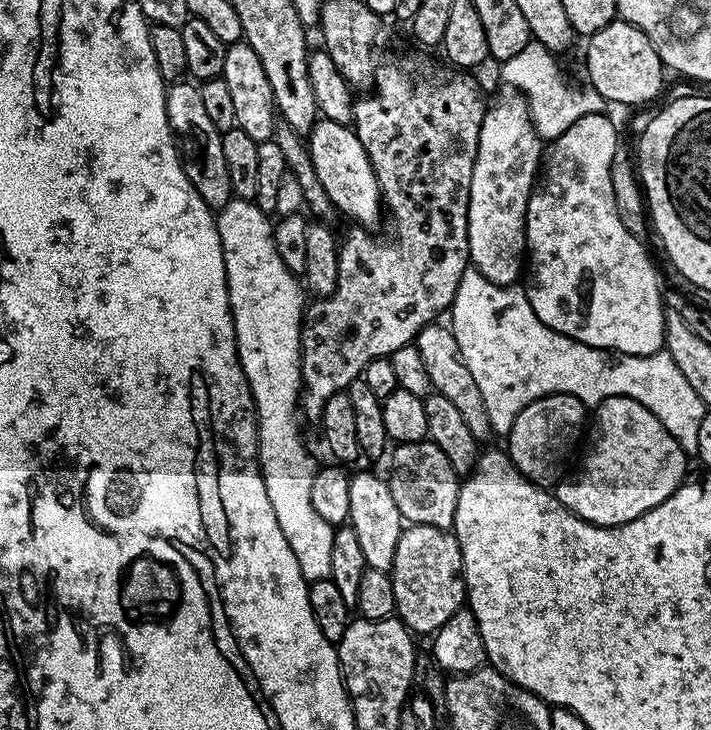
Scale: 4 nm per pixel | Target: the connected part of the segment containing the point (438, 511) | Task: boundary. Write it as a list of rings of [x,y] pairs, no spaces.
[[[425,438],[413,444],[401,444],[391,453],[396,477],[391,477],[394,502],[398,502],[401,517],[409,525],[425,524],[435,528],[451,529],[456,522],[461,477],[457,476],[450,458],[440,447]]]

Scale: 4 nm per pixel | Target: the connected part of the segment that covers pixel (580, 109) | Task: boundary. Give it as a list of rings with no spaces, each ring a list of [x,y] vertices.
[[[531,40],[522,48],[521,53],[514,54],[513,58],[503,61],[499,67],[501,80],[514,87],[511,89],[518,91],[528,101],[532,124],[541,139],[546,142],[566,134],[566,130],[570,130],[570,126],[574,126],[578,118],[586,118],[595,112],[603,113],[606,108],[602,94],[595,92],[592,87],[575,88],[574,85],[567,84],[557,60],[559,59],[555,53],[548,47]]]

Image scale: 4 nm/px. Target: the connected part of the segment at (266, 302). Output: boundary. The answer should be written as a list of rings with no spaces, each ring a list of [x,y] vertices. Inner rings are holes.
[[[234,198],[225,208],[219,209],[215,222],[226,266],[228,297],[232,307],[232,321],[236,327],[236,349],[252,391],[252,400],[256,403],[258,459],[260,471],[263,472],[266,482],[266,494],[270,494],[270,506],[274,506],[278,526],[282,526],[282,534],[286,534],[286,542],[290,542],[290,550],[294,550],[294,558],[298,558],[298,566],[305,580],[327,580],[332,575],[332,551],[336,528],[330,522],[326,522],[326,518],[322,518],[318,510],[314,510],[311,487],[314,486],[318,463],[316,464],[315,458],[308,453],[308,448],[300,437],[302,420],[298,415],[298,409],[302,404],[300,330],[306,311],[306,292],[297,273],[291,272],[286,262],[278,258],[272,233],[274,224],[269,213],[263,212],[251,200]]]

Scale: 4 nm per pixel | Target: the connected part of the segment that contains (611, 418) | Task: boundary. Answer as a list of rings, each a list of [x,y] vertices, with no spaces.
[[[606,398],[595,412],[596,441],[584,460],[584,469],[577,474],[576,484],[561,482],[555,485],[554,494],[575,516],[614,528],[637,520],[676,493],[686,479],[686,454],[666,426],[642,402],[634,402],[634,398]]]

